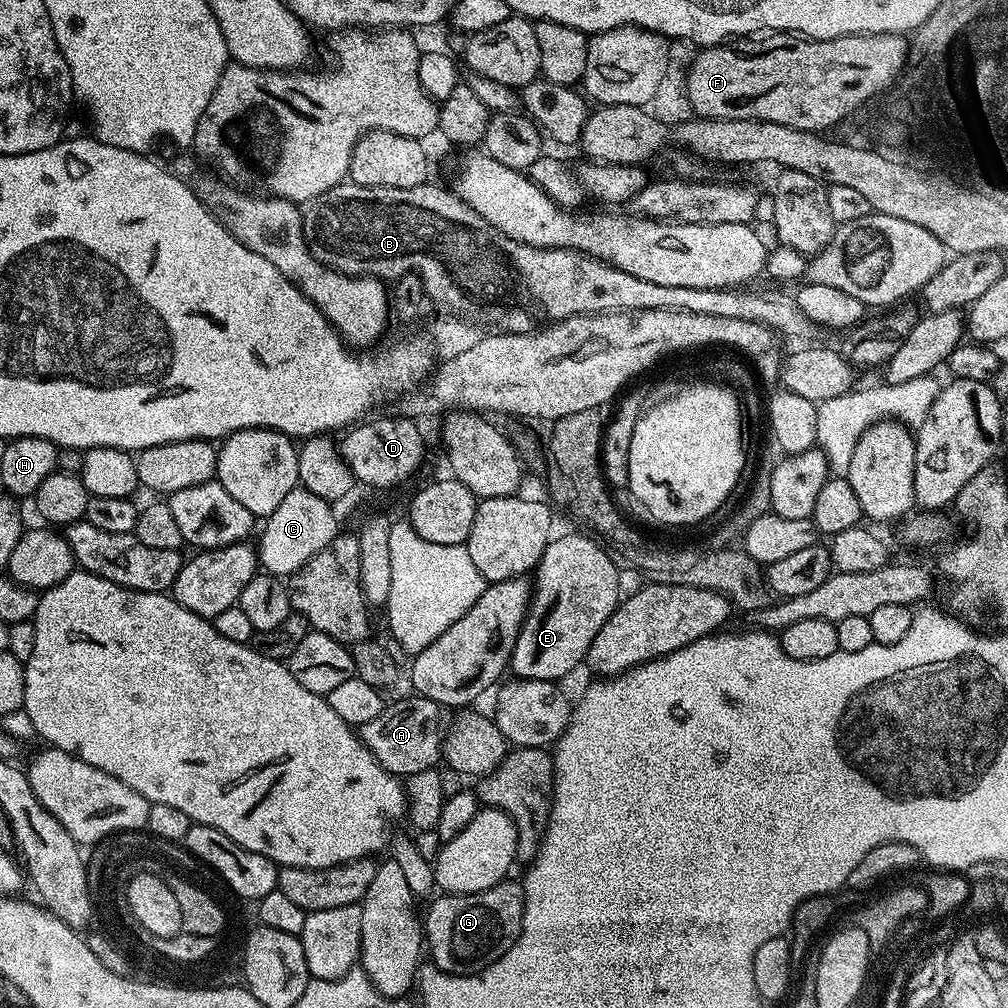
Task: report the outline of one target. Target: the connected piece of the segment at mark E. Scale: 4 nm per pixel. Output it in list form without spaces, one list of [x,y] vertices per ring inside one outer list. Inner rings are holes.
[[[572,532],[569,536],[559,536],[548,541],[546,550],[534,569],[532,599],[528,601],[528,612],[524,615],[520,633],[514,642],[510,668],[522,680],[560,682],[563,681],[563,676],[570,675],[579,664],[583,665],[598,630],[606,626],[610,614],[614,614],[622,599],[620,572],[616,569],[615,562],[608,557],[609,549],[591,535],[579,536]]]

